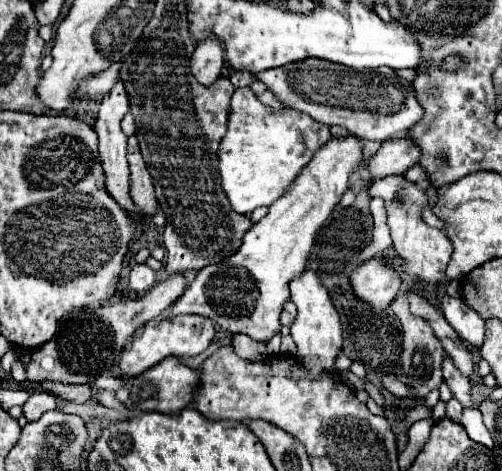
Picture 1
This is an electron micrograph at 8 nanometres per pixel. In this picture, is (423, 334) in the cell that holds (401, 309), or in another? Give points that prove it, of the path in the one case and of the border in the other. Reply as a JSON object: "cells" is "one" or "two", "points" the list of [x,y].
{"cells":"one","points":[[421,337]]}

